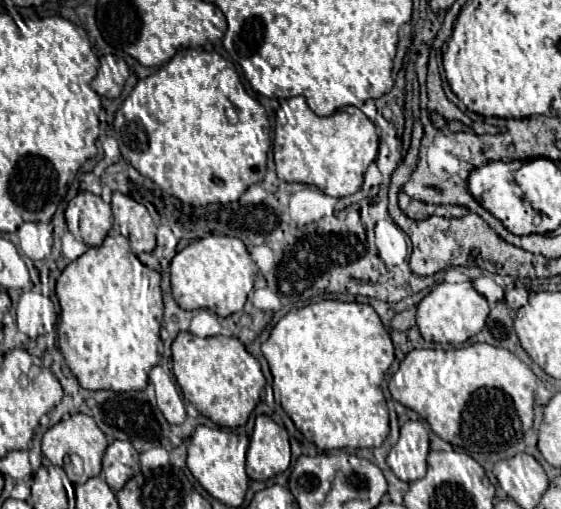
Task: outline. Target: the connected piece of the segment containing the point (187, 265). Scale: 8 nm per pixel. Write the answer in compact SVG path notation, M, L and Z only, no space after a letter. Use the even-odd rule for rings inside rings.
M213 234L189 244L171 260L171 292L181 308L209 308L217 316L225 318L243 310L257 272L257 264L251 260L245 244L239 238Z

